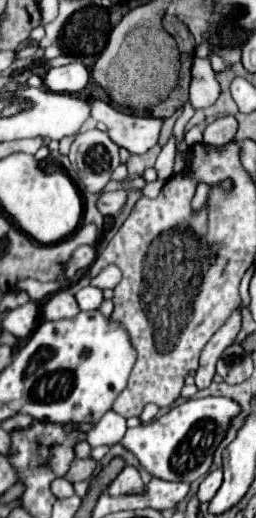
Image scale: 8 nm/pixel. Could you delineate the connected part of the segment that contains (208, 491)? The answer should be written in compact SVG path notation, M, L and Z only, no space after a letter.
M212 470L200 484L198 488L198 500L200 502L210 502L214 498L214 494L218 492L218 488L222 486L222 472L220 470Z

